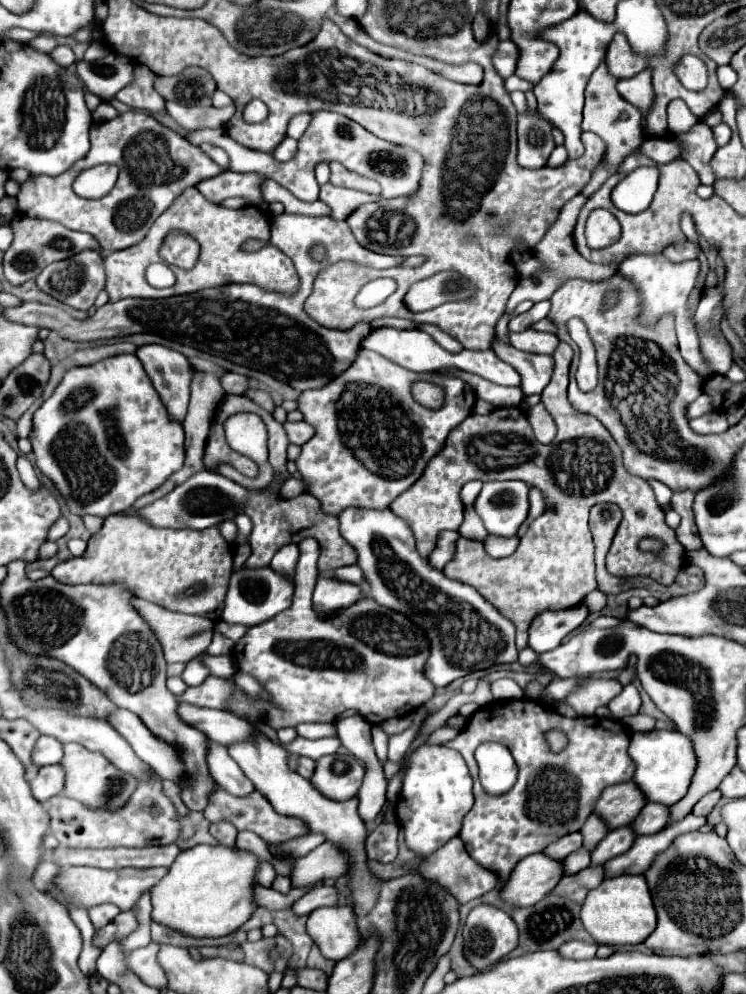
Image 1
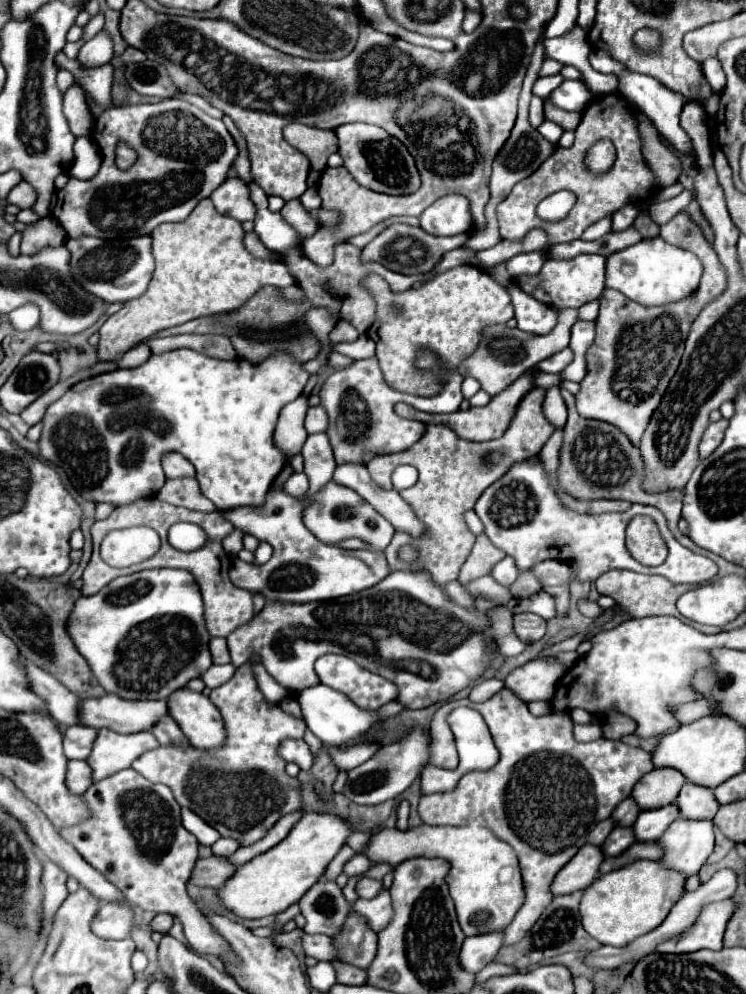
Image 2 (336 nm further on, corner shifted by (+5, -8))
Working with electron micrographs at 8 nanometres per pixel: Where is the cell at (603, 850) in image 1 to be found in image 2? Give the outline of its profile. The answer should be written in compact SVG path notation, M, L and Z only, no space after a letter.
M670 803L668 807L660 807L660 809L650 809L650 811L642 811L636 819L634 833L636 833L636 841L656 841L662 837L662 833L670 827L670 823L674 819L680 817L678 805Z

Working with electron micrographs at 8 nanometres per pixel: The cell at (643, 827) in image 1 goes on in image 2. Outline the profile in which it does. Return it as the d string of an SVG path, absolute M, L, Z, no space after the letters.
M686 783L676 799L682 817L688 819L712 819L720 809L720 803L714 797L714 791L696 783Z

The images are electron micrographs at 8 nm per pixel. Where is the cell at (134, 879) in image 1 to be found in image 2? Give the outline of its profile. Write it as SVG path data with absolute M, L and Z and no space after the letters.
M208 857L208 859L198 859L190 883L198 887L222 887L230 875L234 875L236 867L226 859L226 857Z

